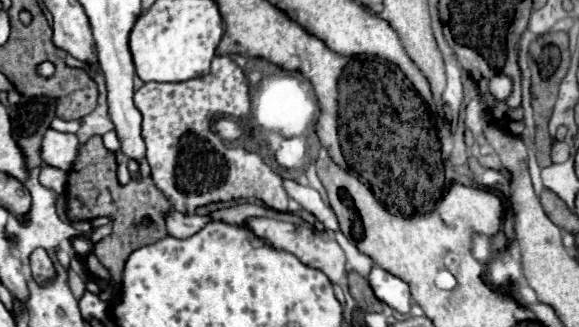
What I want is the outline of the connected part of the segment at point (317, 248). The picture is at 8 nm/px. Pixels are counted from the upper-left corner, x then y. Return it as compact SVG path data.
M254 218L254 220L250 220L246 226L248 226L256 236L268 238L274 248L278 248L278 250L288 250L288 252L292 252L302 264L324 272L332 284L338 284L338 286L344 284L344 280L346 280L344 252L342 252L342 248L340 248L336 242L332 242L332 240L328 240L328 238L320 238L320 236L316 236L314 232L310 232L308 228L294 226L294 224L280 222L280 220L272 220L272 218Z

